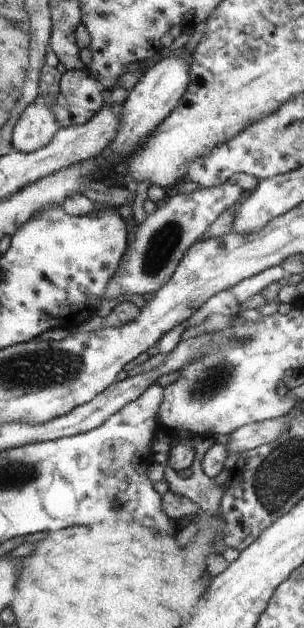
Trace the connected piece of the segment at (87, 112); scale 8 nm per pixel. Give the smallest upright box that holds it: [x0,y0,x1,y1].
[47,70,107,128]

